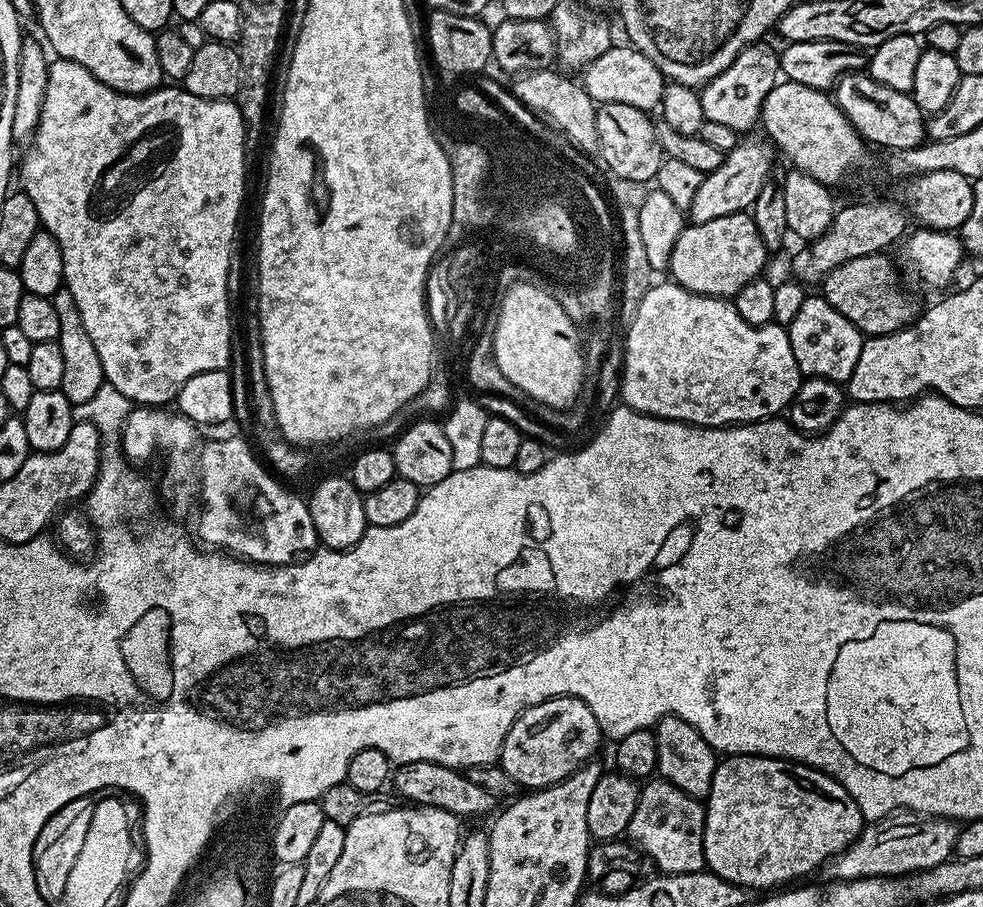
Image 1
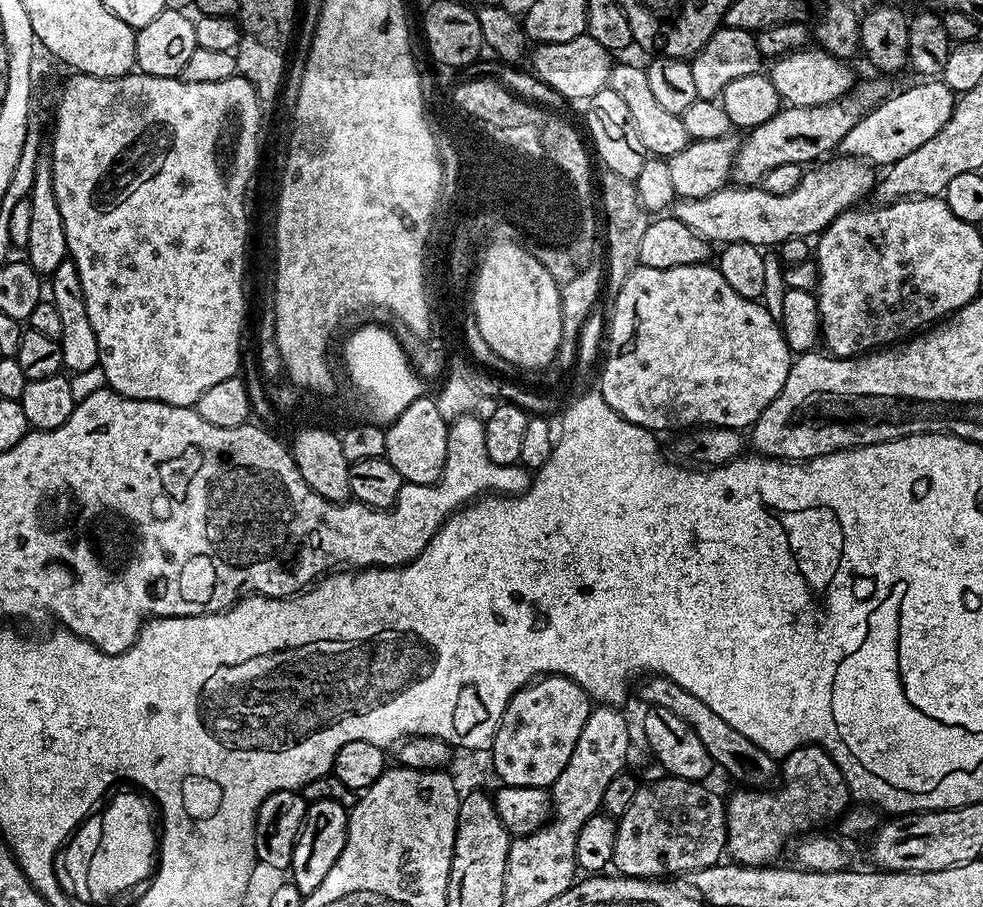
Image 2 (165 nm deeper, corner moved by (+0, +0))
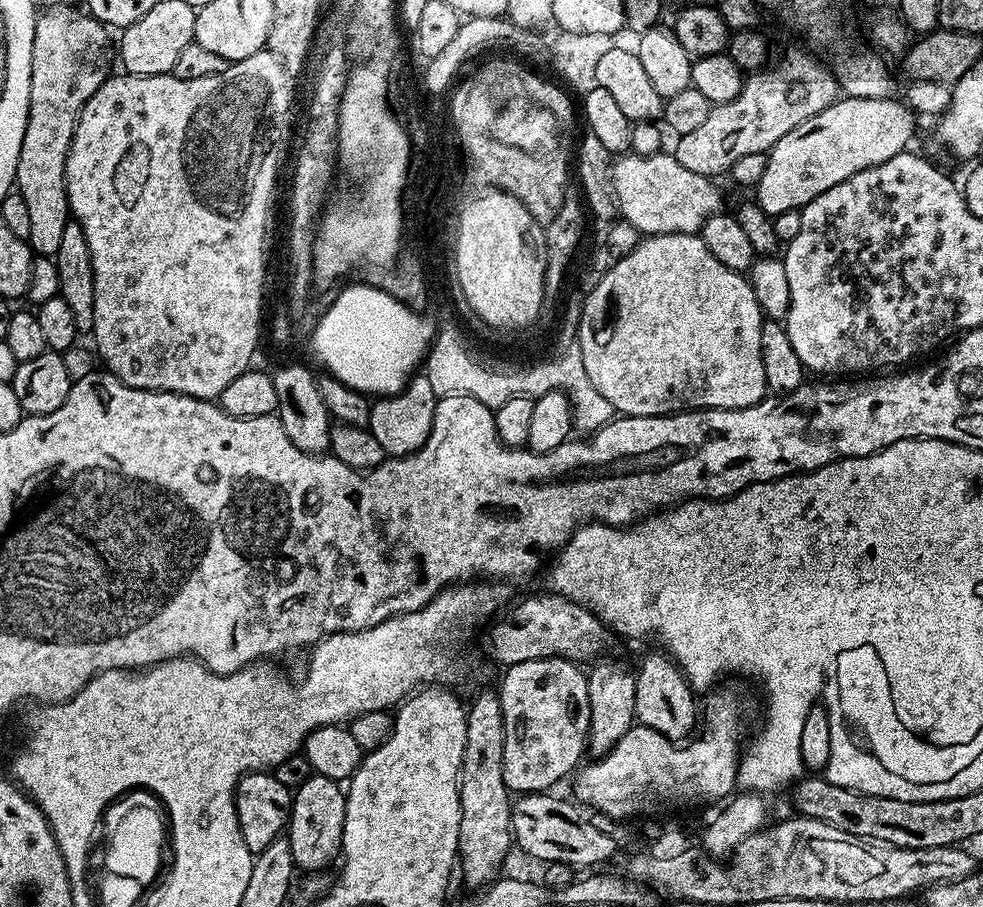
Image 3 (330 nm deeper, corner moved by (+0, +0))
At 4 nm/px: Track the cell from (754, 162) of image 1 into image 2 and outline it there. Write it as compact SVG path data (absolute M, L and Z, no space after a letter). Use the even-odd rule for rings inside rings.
M861 79L851 92L826 106L781 107L780 111L774 114L774 118L770 118L770 122L762 122L762 126L751 129L745 135L748 137L739 141L732 163L731 183L736 186L756 186L763 181L764 175L774 170L774 166L808 166L835 153L842 138L846 138L846 134L850 134L850 130L858 126L860 119L871 108L877 108L882 101L888 99L890 89L884 81L887 79L876 79L880 80Z

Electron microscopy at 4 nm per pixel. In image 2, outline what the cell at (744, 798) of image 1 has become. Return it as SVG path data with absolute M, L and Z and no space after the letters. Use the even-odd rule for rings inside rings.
M806 744L783 757L778 768L779 784L777 792L744 788L727 797L726 852L735 863L754 868L771 865L784 843L787 845L797 834L811 833L815 824L835 821L850 807L848 783L839 766L818 744Z

